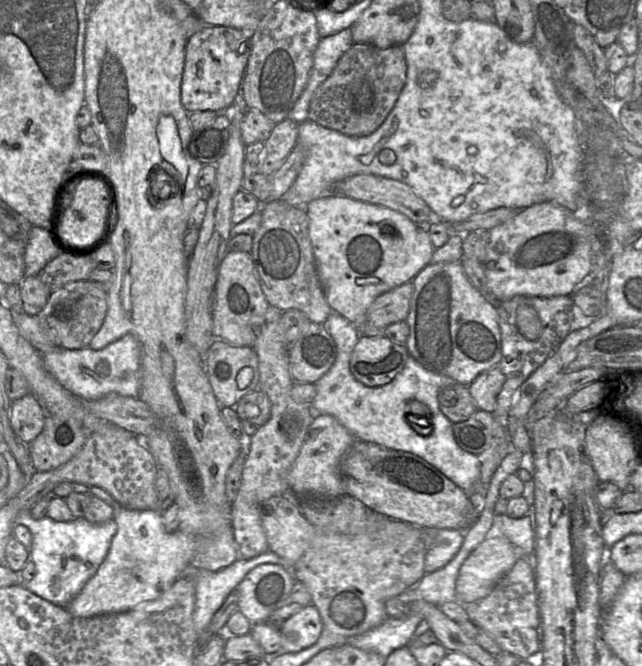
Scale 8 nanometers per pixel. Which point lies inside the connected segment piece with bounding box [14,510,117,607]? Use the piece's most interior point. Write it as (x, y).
(66, 555)

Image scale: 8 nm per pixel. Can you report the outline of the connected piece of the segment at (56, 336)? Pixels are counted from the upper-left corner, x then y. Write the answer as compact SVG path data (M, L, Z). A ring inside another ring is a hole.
M88 280L69 282L53 291L43 310L37 315L48 339L64 349L87 348L101 328L107 313L107 293Z

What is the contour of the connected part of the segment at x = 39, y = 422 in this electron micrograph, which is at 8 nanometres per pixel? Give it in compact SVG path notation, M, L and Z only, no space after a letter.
M33 393L12 401L10 423L15 434L30 444L43 430L46 412Z

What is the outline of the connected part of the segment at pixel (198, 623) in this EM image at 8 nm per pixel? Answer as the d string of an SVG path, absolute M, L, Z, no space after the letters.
M270 550L250 559L239 557L233 564L217 572L202 570L192 564L183 571L180 577L193 576L195 579L196 591L193 621L198 635L206 630L214 614L220 609L226 598L238 586L244 577L256 566L267 563L282 566L294 577L294 563L290 563Z

